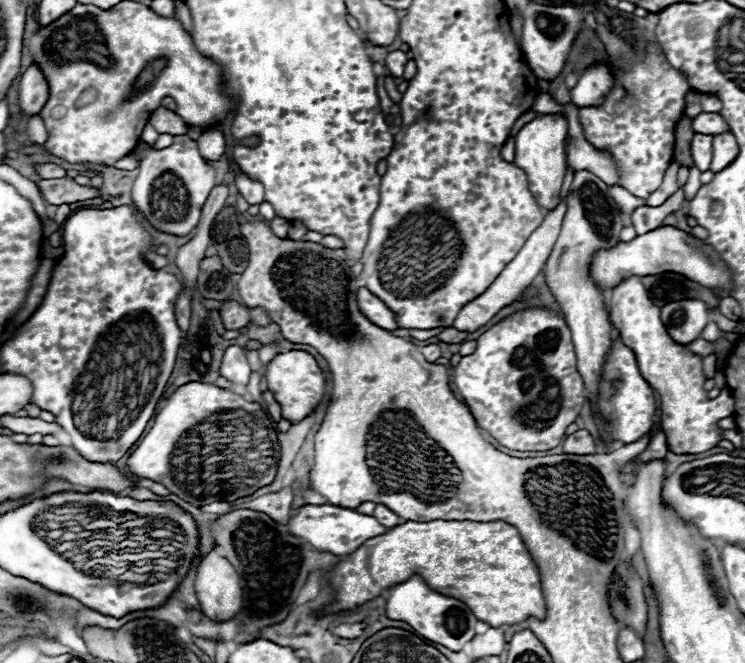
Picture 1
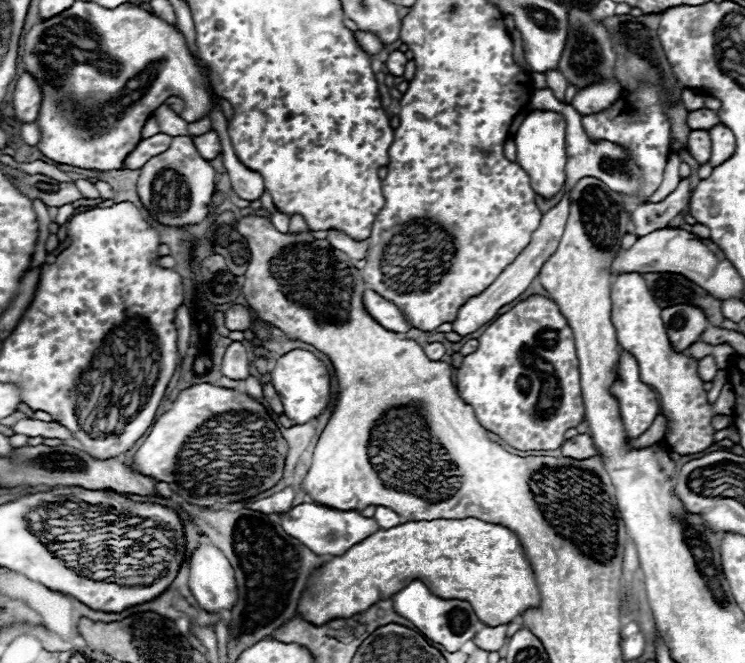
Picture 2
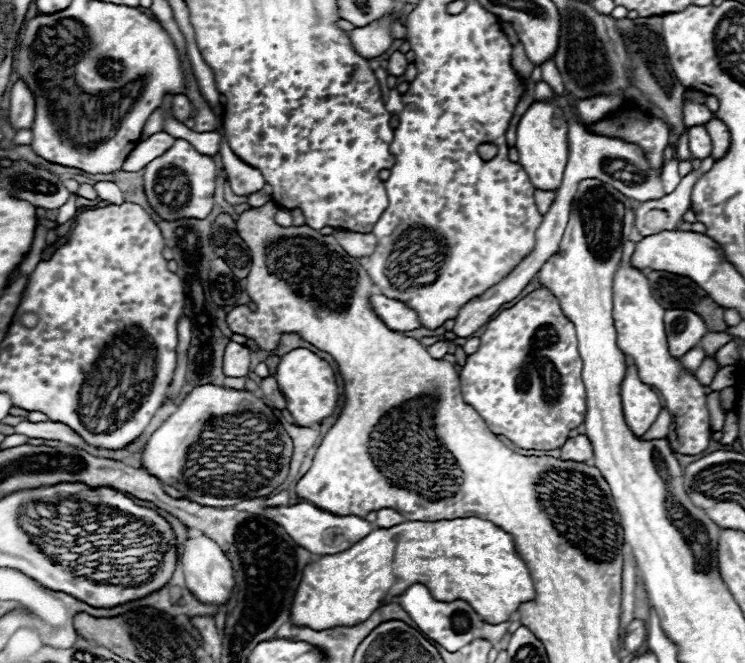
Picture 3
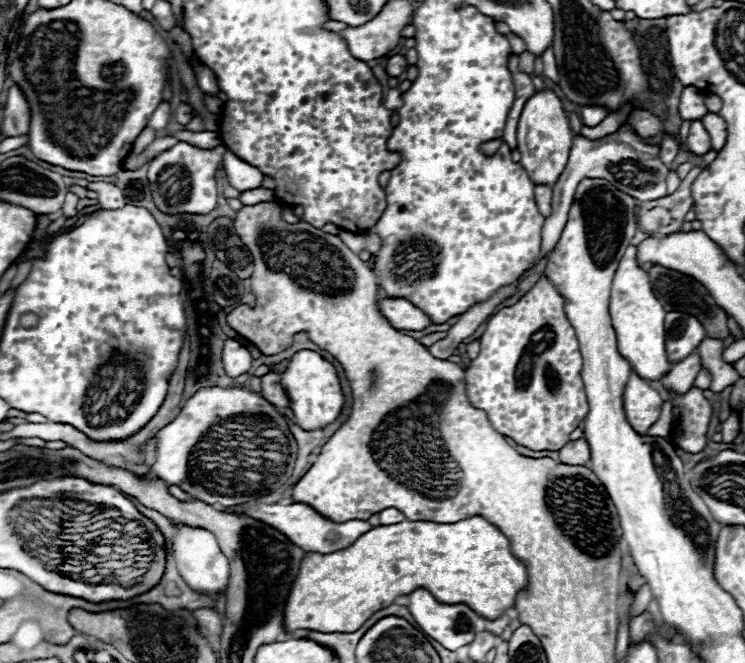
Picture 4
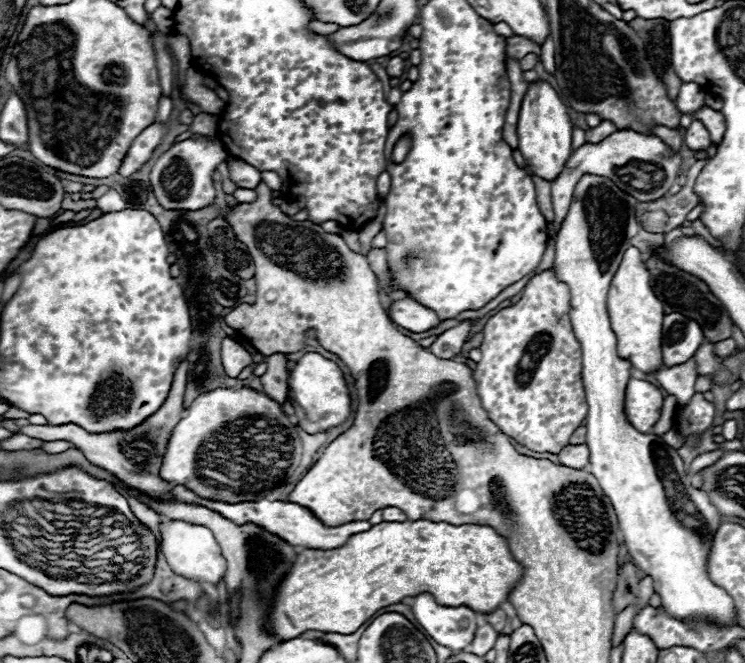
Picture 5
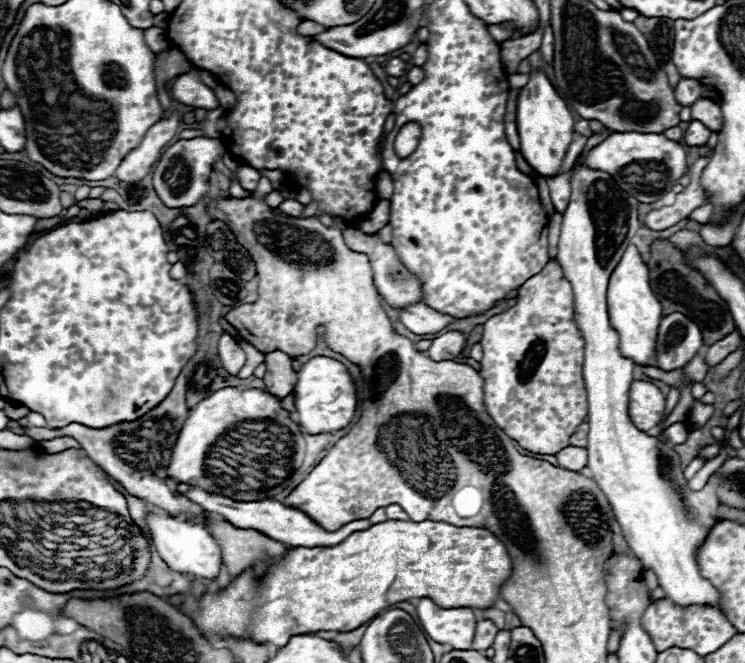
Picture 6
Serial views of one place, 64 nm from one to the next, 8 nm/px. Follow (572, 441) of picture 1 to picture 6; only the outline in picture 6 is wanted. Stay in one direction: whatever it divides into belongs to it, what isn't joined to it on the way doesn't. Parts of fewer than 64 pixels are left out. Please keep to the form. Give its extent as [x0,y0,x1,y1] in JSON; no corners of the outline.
[556,446,588,472]

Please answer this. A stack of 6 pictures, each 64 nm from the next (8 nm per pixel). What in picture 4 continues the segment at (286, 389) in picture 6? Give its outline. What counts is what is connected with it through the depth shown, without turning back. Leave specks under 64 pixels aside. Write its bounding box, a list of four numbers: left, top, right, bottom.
[260,372,288,408]

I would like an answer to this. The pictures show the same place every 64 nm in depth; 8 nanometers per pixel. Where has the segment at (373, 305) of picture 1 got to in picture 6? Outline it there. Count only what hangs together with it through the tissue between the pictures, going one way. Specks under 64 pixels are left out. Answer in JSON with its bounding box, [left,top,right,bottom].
[400,304,454,334]

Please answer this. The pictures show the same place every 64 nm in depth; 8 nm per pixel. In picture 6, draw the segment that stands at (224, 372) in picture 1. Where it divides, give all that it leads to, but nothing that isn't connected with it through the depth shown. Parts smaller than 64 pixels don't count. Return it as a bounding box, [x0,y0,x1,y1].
[218,334,246,376]

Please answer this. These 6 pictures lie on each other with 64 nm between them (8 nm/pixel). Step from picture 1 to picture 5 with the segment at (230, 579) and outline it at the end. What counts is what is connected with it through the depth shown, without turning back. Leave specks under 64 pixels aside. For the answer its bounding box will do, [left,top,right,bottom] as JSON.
[160,520,226,584]

